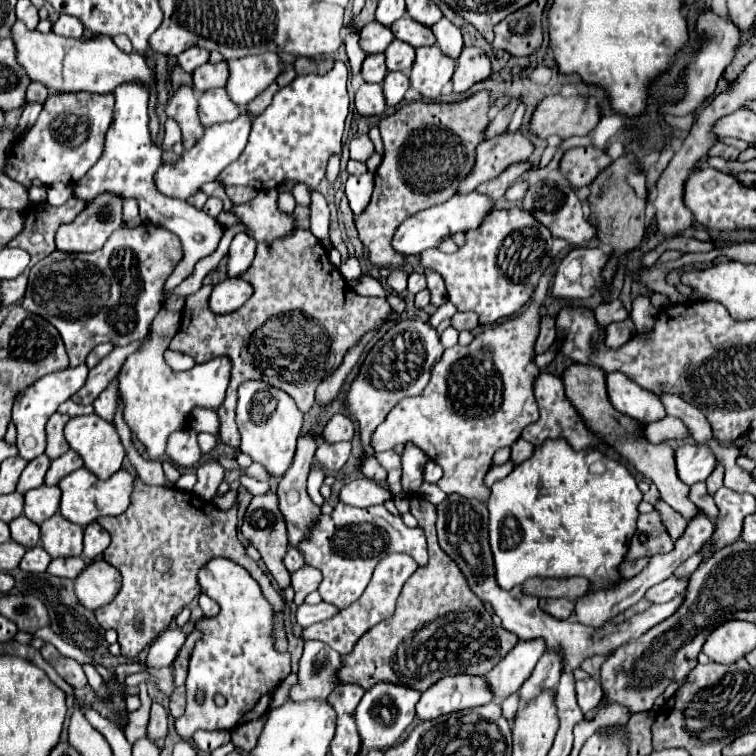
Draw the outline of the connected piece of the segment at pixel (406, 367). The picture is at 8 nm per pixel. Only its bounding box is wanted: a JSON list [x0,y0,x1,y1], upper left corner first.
[345,320,443,456]

